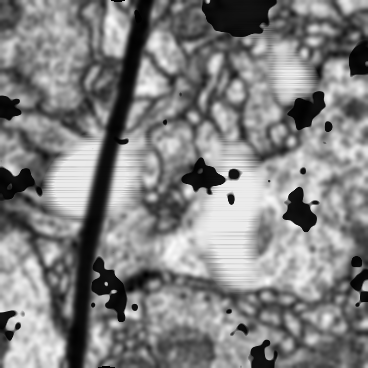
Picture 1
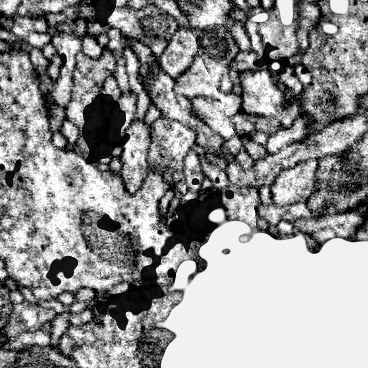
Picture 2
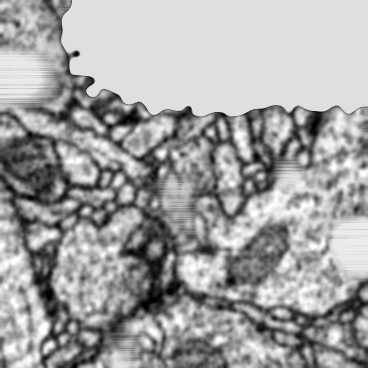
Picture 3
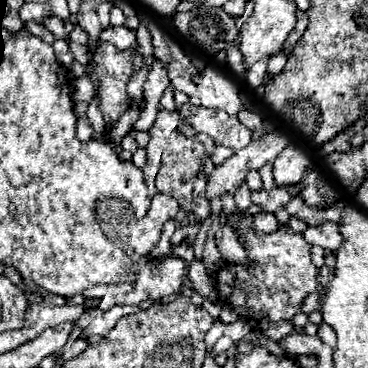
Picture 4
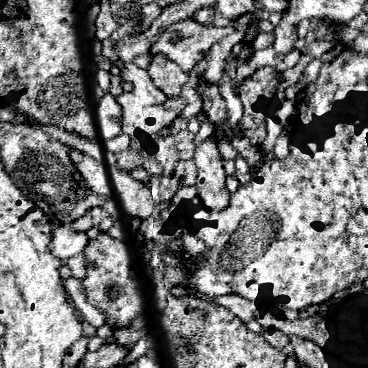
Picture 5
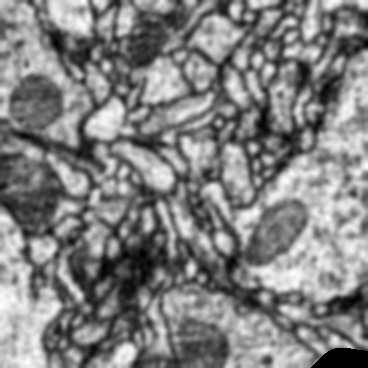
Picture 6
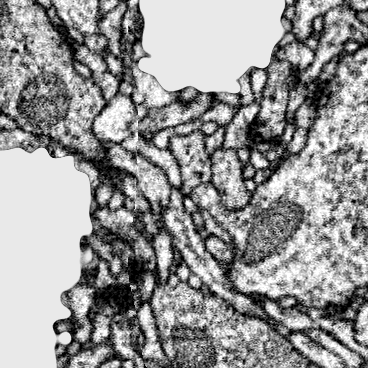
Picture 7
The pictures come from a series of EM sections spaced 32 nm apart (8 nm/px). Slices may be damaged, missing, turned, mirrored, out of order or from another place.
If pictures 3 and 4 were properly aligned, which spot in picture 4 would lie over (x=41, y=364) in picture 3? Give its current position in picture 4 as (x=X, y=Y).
(x=336, y=352)

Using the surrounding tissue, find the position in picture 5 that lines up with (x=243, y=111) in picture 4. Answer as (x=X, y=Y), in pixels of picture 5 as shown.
(x=121, y=134)

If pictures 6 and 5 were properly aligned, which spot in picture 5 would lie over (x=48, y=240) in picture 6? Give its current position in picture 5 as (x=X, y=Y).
(x=77, y=233)

